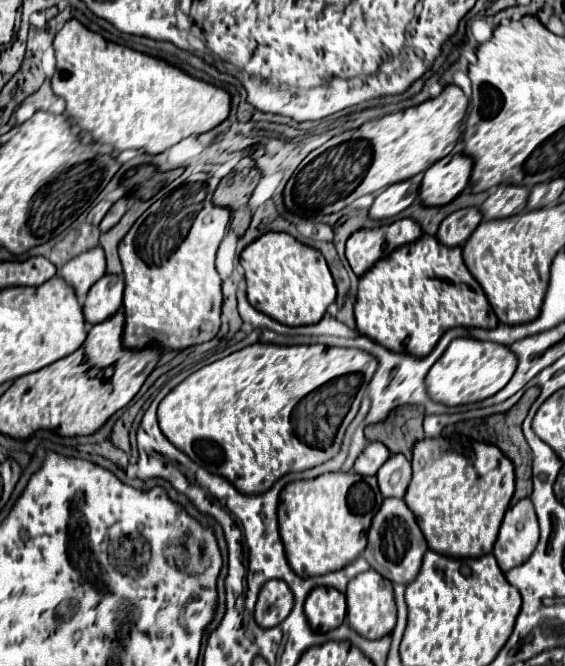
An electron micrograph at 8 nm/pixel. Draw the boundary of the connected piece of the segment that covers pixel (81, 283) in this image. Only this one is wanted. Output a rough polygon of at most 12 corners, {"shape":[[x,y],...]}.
{"shape":[[95,247],[65,263],[59,277],[83,303],[105,275],[105,253]]}

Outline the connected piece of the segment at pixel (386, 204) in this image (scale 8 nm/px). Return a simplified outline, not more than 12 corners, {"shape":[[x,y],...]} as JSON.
{"shape":[[411,181],[389,185],[375,197],[369,217],[395,217],[417,199]]}

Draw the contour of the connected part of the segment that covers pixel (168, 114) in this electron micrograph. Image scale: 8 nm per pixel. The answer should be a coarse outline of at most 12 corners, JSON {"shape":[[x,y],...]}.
{"shape":[[71,19],[53,93],[95,143],[157,155],[227,91]]}

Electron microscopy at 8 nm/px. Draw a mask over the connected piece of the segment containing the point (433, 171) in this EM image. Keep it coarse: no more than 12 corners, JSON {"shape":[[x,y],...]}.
{"shape":[[447,155],[425,171],[425,207],[451,203],[467,185],[473,161]]}

